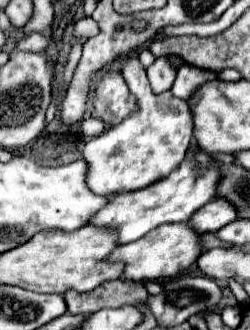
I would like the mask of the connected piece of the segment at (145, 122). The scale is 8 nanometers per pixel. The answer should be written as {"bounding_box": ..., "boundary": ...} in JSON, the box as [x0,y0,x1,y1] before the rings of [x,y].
{"bounding_box":[82,56,192,196],"boundary":[[[128,56],[122,66],[122,76],[130,92],[138,98],[140,110],[118,126],[90,138],[82,148],[82,160],[88,166],[86,184],[94,190],[94,194],[102,196],[134,192],[166,178],[180,166],[192,140],[192,114],[188,104],[170,92],[154,94],[146,78],[146,68],[138,56]]]}

